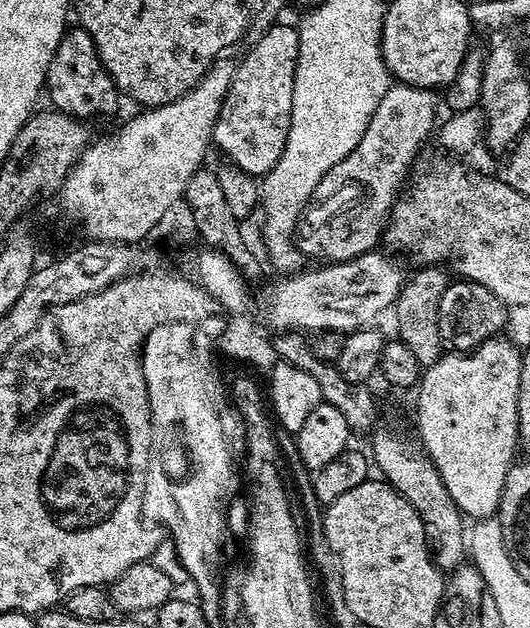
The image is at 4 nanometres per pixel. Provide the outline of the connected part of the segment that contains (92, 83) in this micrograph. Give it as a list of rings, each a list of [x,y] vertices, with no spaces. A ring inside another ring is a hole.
[[[80,28],[66,29],[65,34],[59,40],[59,48],[55,48],[55,56],[51,56],[49,71],[45,74],[45,86],[47,87],[47,98],[51,101],[52,109],[61,110],[67,116],[90,120],[89,118],[105,118],[108,114],[113,114],[117,110],[117,98],[119,91],[113,82],[112,76],[107,72],[107,68],[99,60],[99,52],[95,48],[95,40],[85,30]]]

